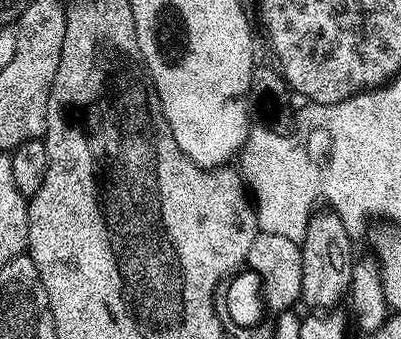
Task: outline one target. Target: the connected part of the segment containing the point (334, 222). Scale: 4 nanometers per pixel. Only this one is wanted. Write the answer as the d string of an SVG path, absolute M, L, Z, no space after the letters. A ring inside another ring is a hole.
M315 212L310 215L310 222L300 243L303 256L303 271L301 273L301 301L307 302L310 308L322 312L333 307L338 297L350 289L352 268L356 251L355 239L350 230L344 228L340 216L333 212Z

